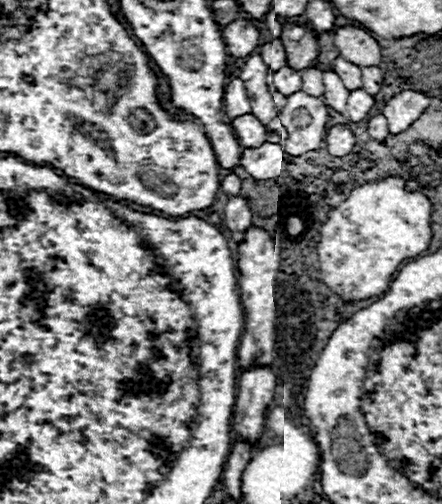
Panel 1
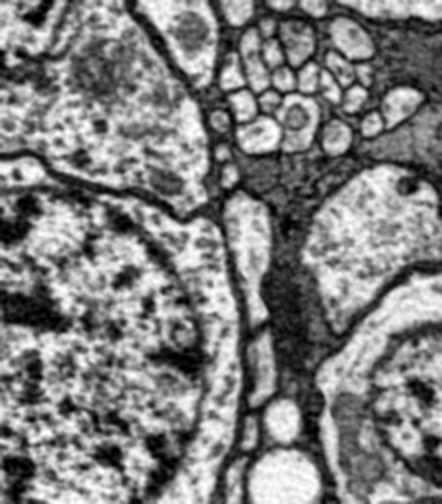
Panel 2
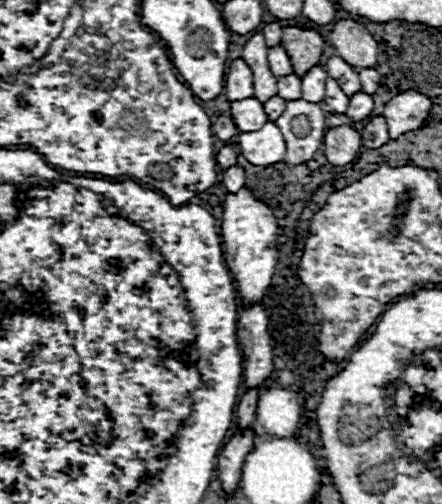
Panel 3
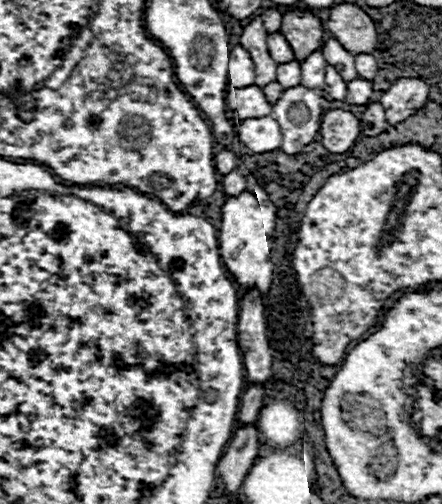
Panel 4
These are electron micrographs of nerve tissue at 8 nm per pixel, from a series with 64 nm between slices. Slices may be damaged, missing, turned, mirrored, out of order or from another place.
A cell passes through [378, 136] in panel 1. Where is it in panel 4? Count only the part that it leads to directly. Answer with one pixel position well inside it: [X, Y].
[374, 121]

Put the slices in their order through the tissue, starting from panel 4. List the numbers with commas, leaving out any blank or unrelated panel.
4, 3, 2, 1

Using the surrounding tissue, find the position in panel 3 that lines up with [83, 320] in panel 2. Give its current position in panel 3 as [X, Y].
[78, 310]

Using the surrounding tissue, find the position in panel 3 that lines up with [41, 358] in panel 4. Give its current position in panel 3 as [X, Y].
[40, 347]

